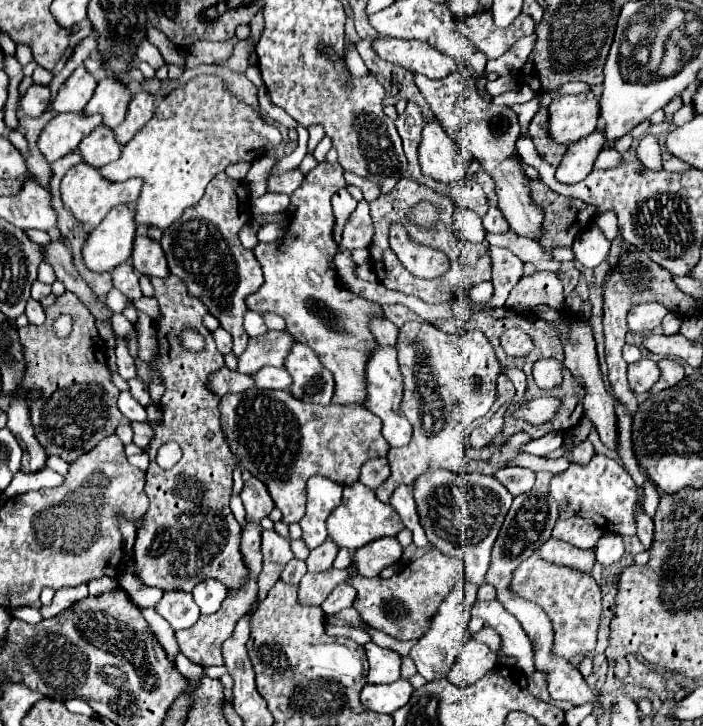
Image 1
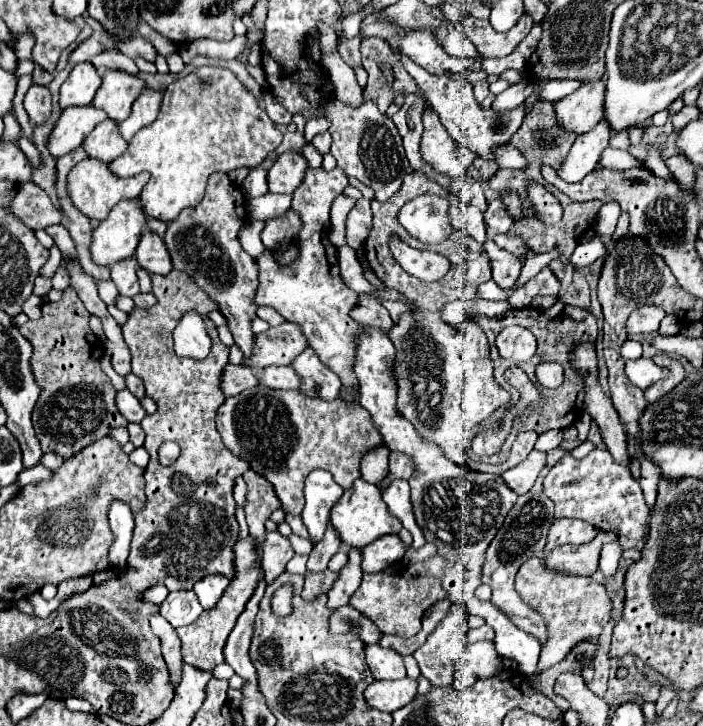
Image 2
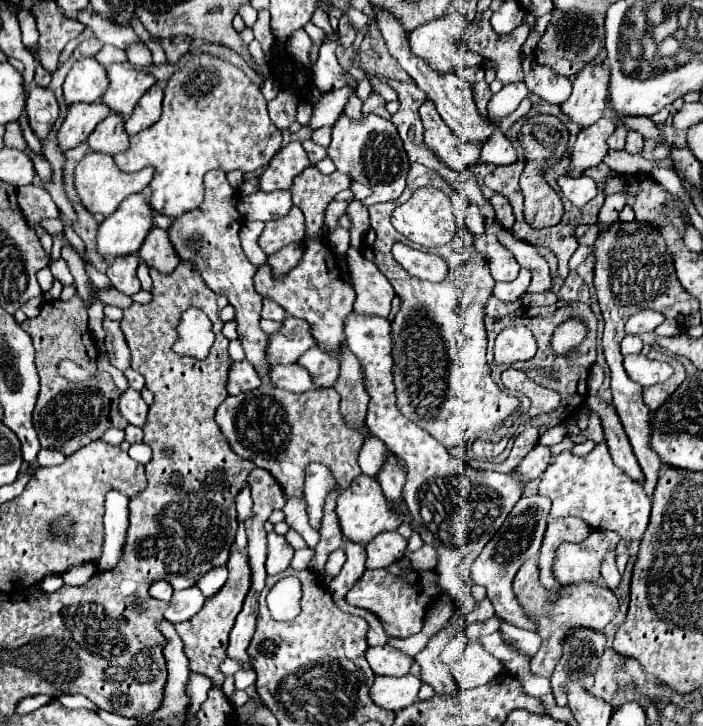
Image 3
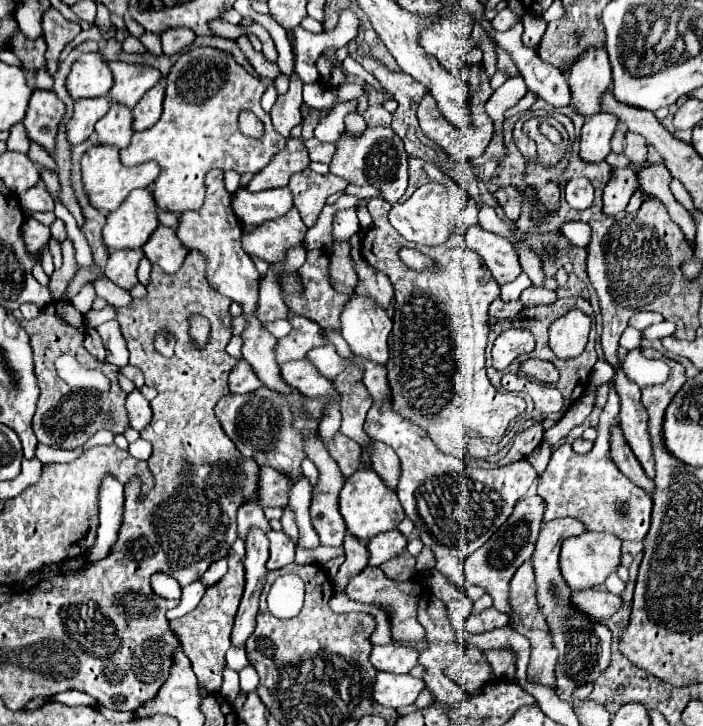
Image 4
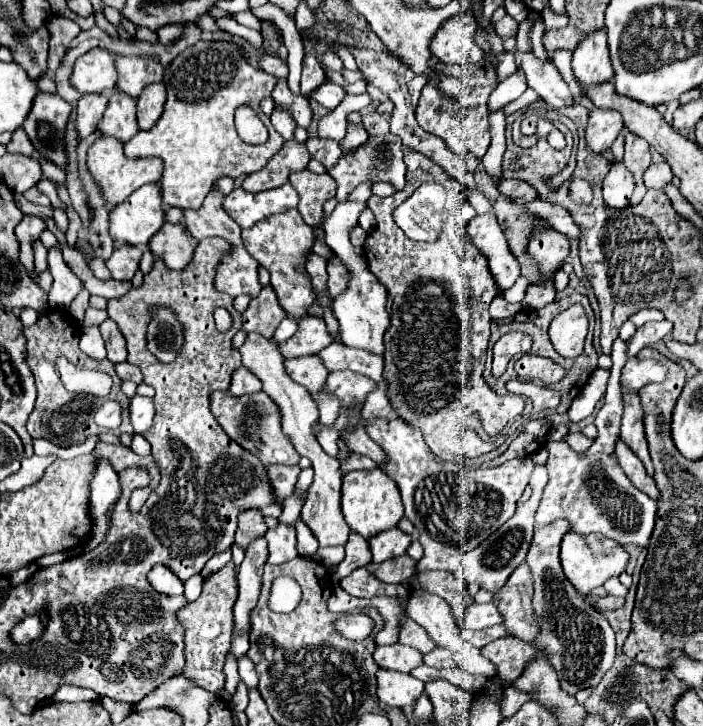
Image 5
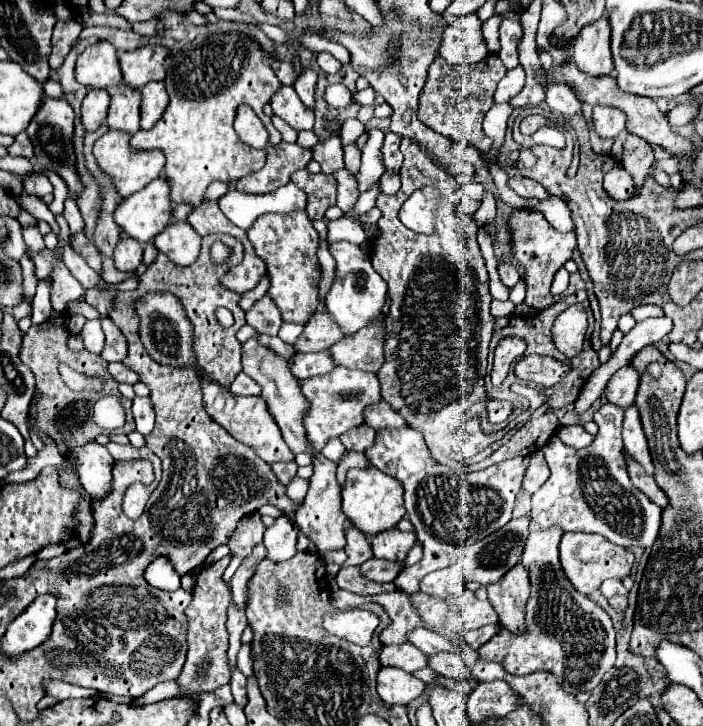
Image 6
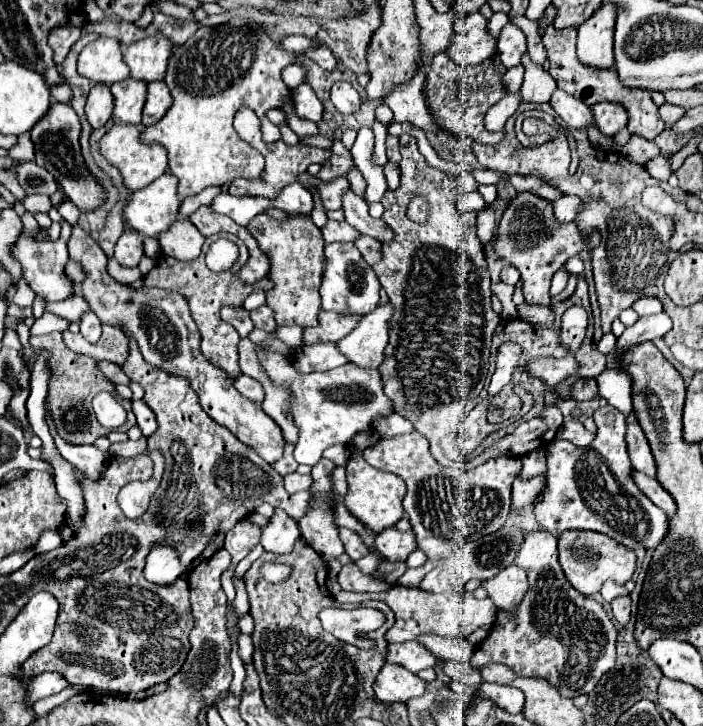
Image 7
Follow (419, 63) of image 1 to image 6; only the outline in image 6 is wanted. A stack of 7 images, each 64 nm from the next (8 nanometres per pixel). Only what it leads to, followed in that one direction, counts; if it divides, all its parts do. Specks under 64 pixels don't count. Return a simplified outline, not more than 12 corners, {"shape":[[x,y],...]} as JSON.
{"shape":[[476,14],[452,20],[440,56],[476,64],[490,56]]}

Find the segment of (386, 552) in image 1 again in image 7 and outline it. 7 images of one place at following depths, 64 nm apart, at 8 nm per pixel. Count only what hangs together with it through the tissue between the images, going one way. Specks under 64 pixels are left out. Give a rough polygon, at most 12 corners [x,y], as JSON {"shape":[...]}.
{"shape":[[388,528],[376,550],[390,562],[406,562],[416,550],[414,532]]}

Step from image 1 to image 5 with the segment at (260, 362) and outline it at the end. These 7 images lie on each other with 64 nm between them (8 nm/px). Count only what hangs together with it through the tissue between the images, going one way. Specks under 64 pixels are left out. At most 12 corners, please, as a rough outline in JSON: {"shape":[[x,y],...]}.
{"shape":[[318,316],[298,322],[296,336],[280,344],[284,358],[318,354],[332,342]]}

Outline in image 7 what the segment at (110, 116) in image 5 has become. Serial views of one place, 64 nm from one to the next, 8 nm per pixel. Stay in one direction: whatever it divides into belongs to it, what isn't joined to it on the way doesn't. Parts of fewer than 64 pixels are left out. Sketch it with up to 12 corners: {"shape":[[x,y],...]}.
{"shape":[[134,78],[114,82],[114,120],[140,122],[146,84]]}

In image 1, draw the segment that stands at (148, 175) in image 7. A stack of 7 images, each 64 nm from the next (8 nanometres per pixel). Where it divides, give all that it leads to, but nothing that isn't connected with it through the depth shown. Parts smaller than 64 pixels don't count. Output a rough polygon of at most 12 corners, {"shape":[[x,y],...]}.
{"shape":[[90,164],[72,166],[60,190],[66,208],[98,226],[116,204],[138,200],[142,178],[110,182]]}

